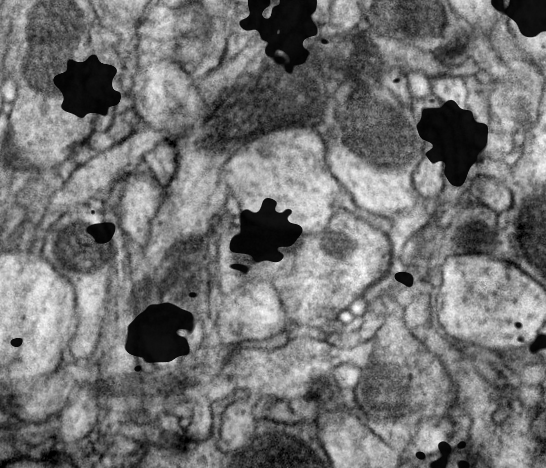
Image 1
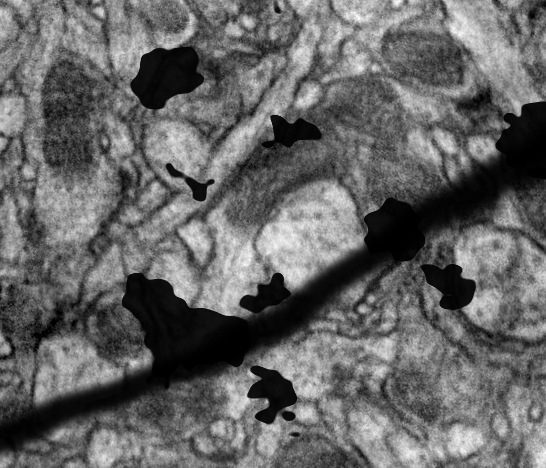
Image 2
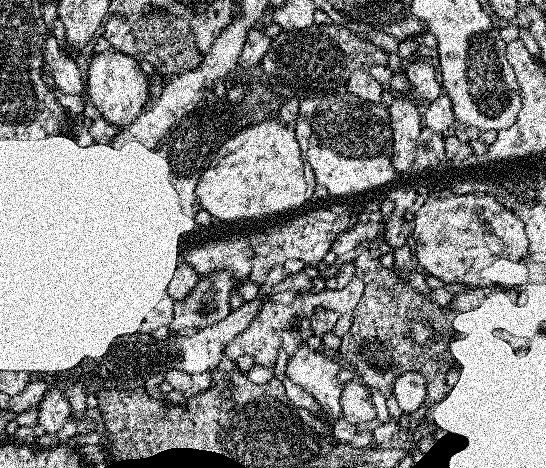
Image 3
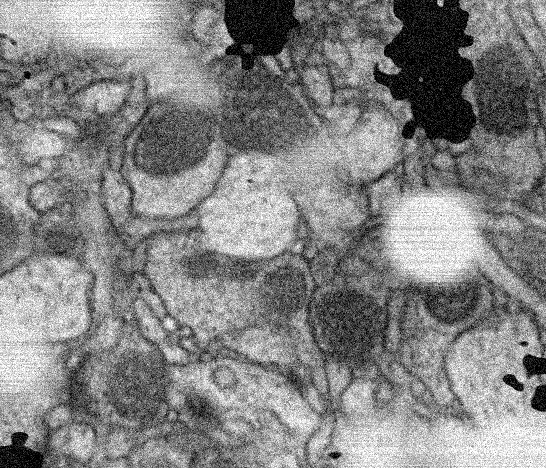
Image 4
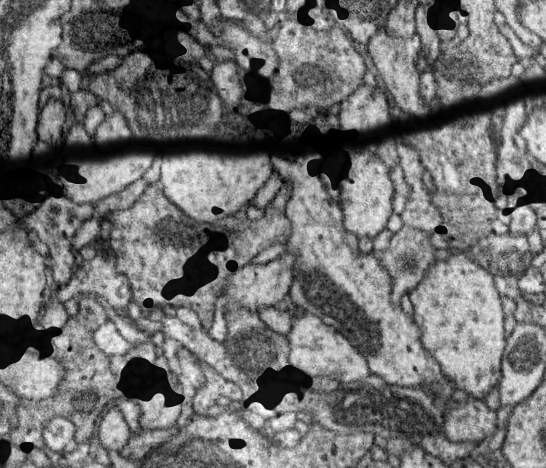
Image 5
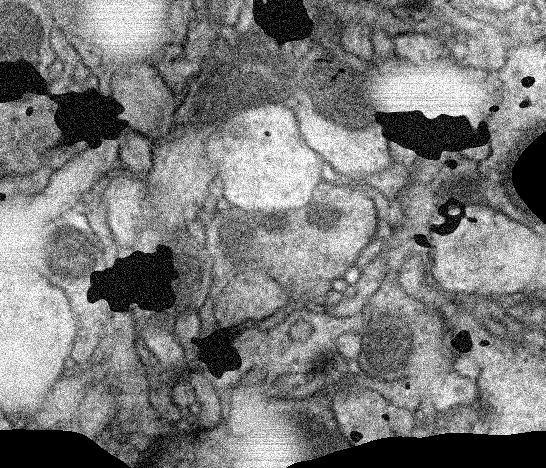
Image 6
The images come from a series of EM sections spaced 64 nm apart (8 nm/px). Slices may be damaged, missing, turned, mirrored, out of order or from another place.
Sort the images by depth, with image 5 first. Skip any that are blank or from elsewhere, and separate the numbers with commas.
5, 3, 2, 1, 6, 4

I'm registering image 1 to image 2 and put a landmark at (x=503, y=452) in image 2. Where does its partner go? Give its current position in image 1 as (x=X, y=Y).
(x=462, y=453)

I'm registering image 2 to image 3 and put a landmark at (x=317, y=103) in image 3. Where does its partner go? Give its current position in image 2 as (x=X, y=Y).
(x=373, y=161)

